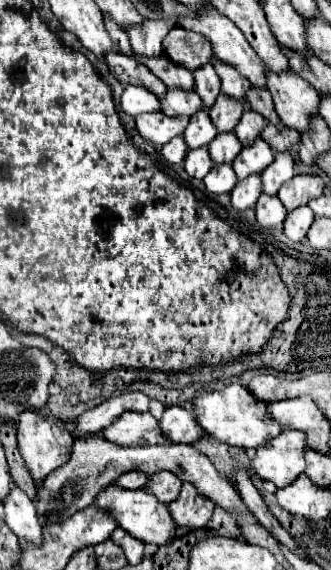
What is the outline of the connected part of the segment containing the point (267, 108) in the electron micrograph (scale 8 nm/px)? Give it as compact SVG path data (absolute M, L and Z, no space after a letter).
M249 89L247 91L247 103L253 111L261 113L267 121L279 123L279 115L275 113L273 99L271 99L271 93L267 89Z

